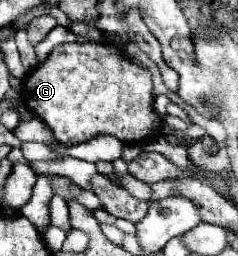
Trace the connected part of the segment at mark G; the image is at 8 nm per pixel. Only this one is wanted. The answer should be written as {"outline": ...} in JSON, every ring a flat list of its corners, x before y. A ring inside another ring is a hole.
{"outline":[[65,43,65,45,59,45,59,47,55,47,51,51,51,55,47,57,45,63,41,63,35,71,31,71,25,77,25,85,23,87,25,87,25,105,27,105,27,109,33,111,41,121,45,121,53,129,53,133,55,133,55,137,57,137,57,141,61,145,77,145,77,143,83,143,83,141,95,137,95,135,113,135,113,137,117,137,123,143,141,143,147,137,149,139,157,137,157,133,159,133,159,129,163,125,163,121,159,119,159,115,153,111,153,83,151,83,151,73,147,69,143,69,143,67,127,61,123,57,121,49,117,49,111,43]]}

